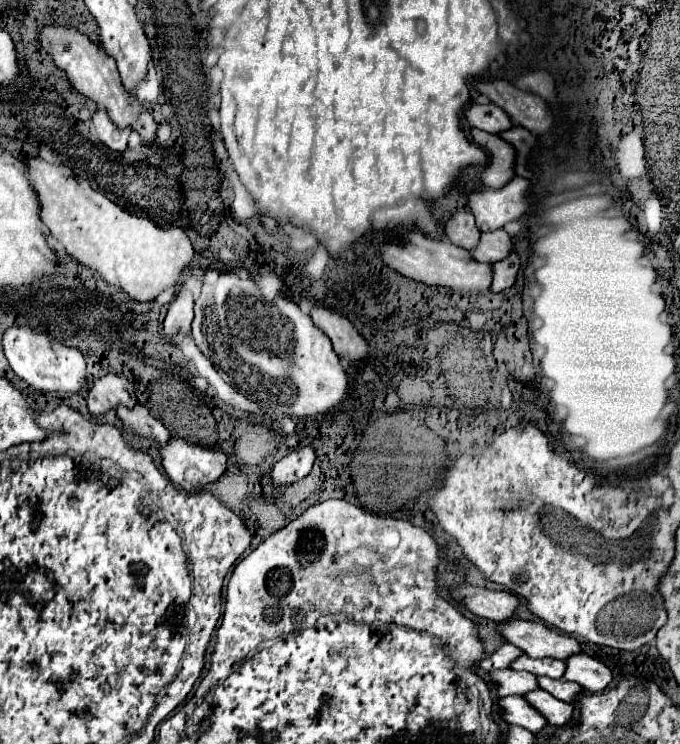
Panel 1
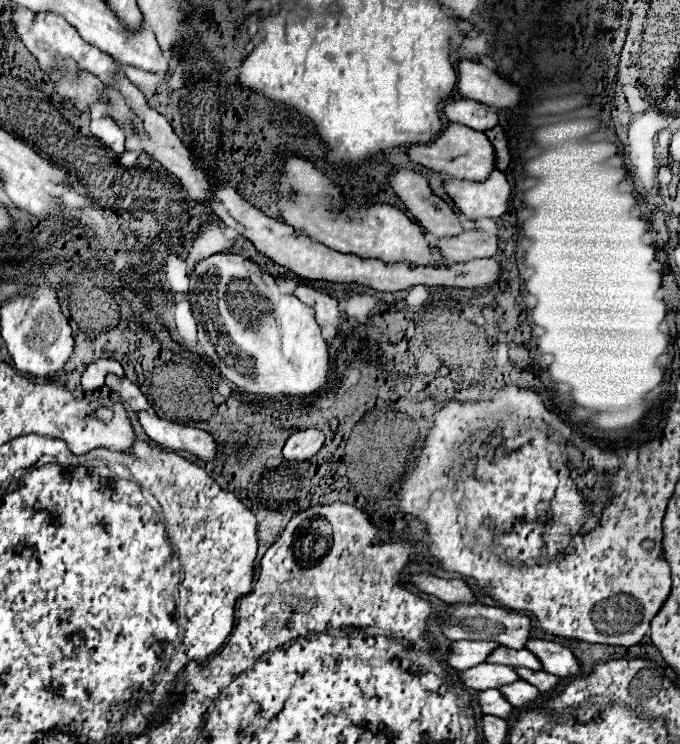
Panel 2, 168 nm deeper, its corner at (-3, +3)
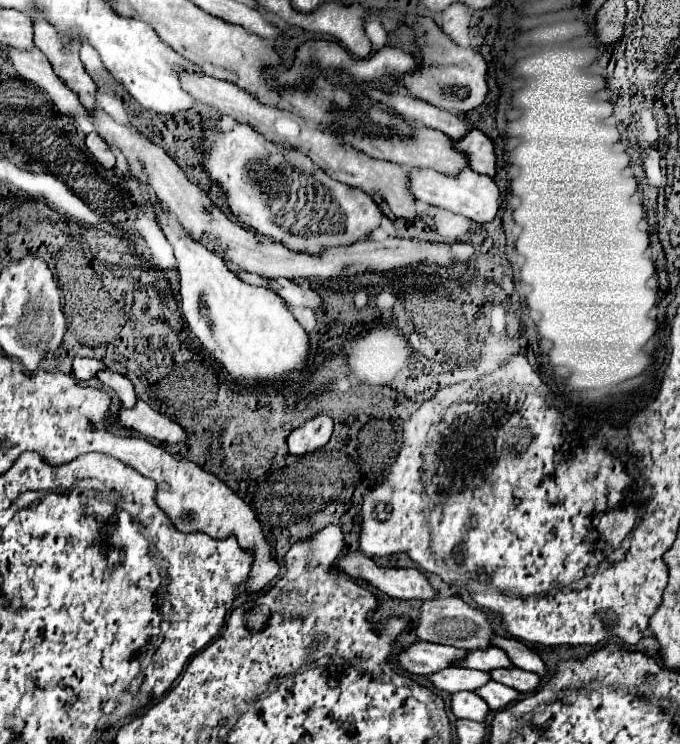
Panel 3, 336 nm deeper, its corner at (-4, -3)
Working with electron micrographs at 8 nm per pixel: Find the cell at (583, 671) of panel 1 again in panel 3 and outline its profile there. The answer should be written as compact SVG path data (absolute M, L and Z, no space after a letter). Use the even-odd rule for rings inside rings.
M490 636L490 644L504 650L506 656L510 658L510 662L520 668L520 670L528 670L528 672L534 672L538 676L544 676L546 674L546 664L542 662L542 658L534 652L534 650L528 650L520 640L516 638L510 638L510 636Z

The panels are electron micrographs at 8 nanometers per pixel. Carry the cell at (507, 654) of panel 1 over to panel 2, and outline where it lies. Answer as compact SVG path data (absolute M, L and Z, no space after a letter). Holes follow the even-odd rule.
M459 640L451 644L451 654L447 658L447 664L453 666L455 670L467 670L473 668L481 662L487 662L489 654L499 648L495 642L469 642L469 640Z

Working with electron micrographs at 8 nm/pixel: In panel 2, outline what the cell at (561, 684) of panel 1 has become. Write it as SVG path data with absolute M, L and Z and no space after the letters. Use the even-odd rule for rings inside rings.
M517 668L517 672L519 672L521 680L525 680L525 682L537 686L543 694L553 692L553 690L557 688L557 684L559 684L559 678L557 678L557 676L551 676L551 674L545 672L545 670L533 672L533 670L527 670L527 668Z

